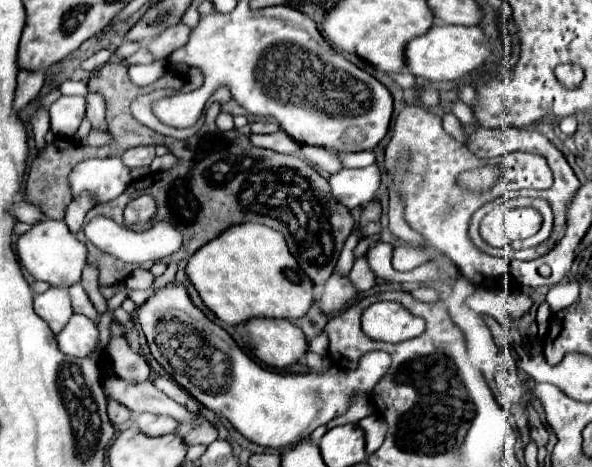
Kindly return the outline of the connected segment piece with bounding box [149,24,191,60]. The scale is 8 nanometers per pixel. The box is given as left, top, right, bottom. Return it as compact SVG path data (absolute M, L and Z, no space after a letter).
M175 24L171 28L167 28L163 34L159 34L157 38L151 40L149 50L153 54L155 60L167 60L167 56L171 52L175 52L177 48L181 48L183 44L187 44L189 40L189 26L185 24Z

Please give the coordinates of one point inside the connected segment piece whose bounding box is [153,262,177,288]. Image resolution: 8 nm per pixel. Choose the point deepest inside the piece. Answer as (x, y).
(169, 275)

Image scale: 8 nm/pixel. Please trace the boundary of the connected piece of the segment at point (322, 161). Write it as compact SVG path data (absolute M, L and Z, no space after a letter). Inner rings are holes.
M303 146L303 152L305 152L305 158L311 166L317 166L321 172L325 174L335 174L337 172L337 166L341 166L341 160L327 152L325 148L311 148L311 146Z

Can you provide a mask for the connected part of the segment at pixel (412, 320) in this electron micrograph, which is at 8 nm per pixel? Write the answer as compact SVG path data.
M379 301L363 312L361 328L373 340L395 344L419 336L427 322L425 316L414 316L398 302Z

